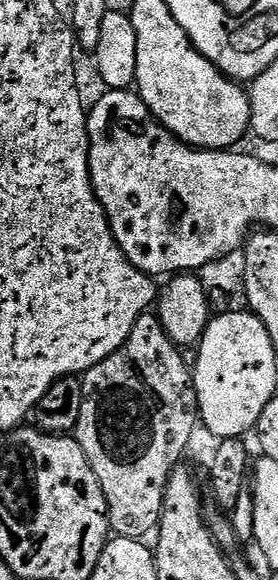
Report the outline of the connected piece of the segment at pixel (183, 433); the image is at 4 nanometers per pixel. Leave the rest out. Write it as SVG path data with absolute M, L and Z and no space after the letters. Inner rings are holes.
M147 314L138 319L136 326L132 326L132 334L128 334L124 346L120 346L120 350L116 350L116 354L104 358L104 362L92 366L81 377L82 389L84 390L84 407L80 409L80 422L76 429L76 439L79 446L84 450L86 457L90 460L92 470L104 490L106 509L110 511L110 531L114 536L142 540L146 538L149 532L151 535L157 529L162 522L164 494L170 481L170 475L174 473L175 468L183 463L182 455L185 454L186 447L189 446L190 439L194 436L194 431L199 431L200 417L198 414L198 399L194 389L194 378L192 369L184 364L182 351L183 349L175 344L164 330L164 326L159 322L157 315Z

